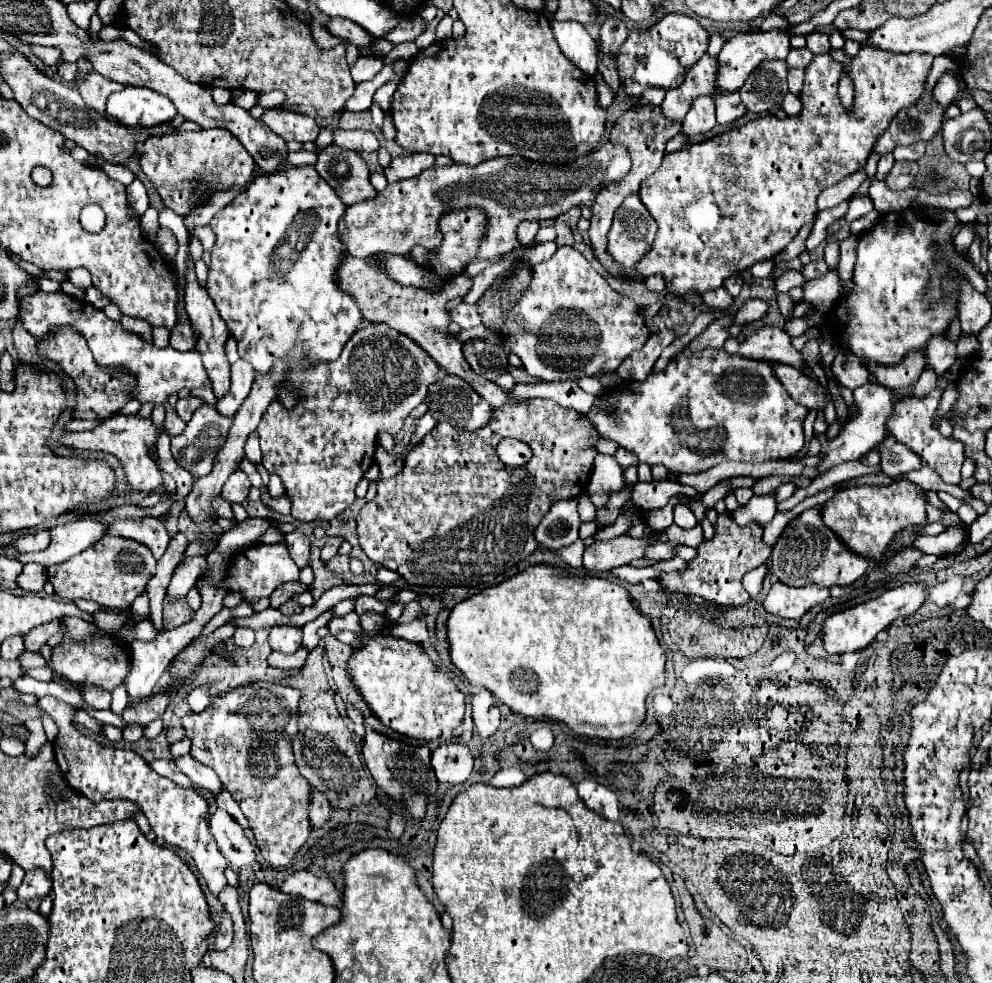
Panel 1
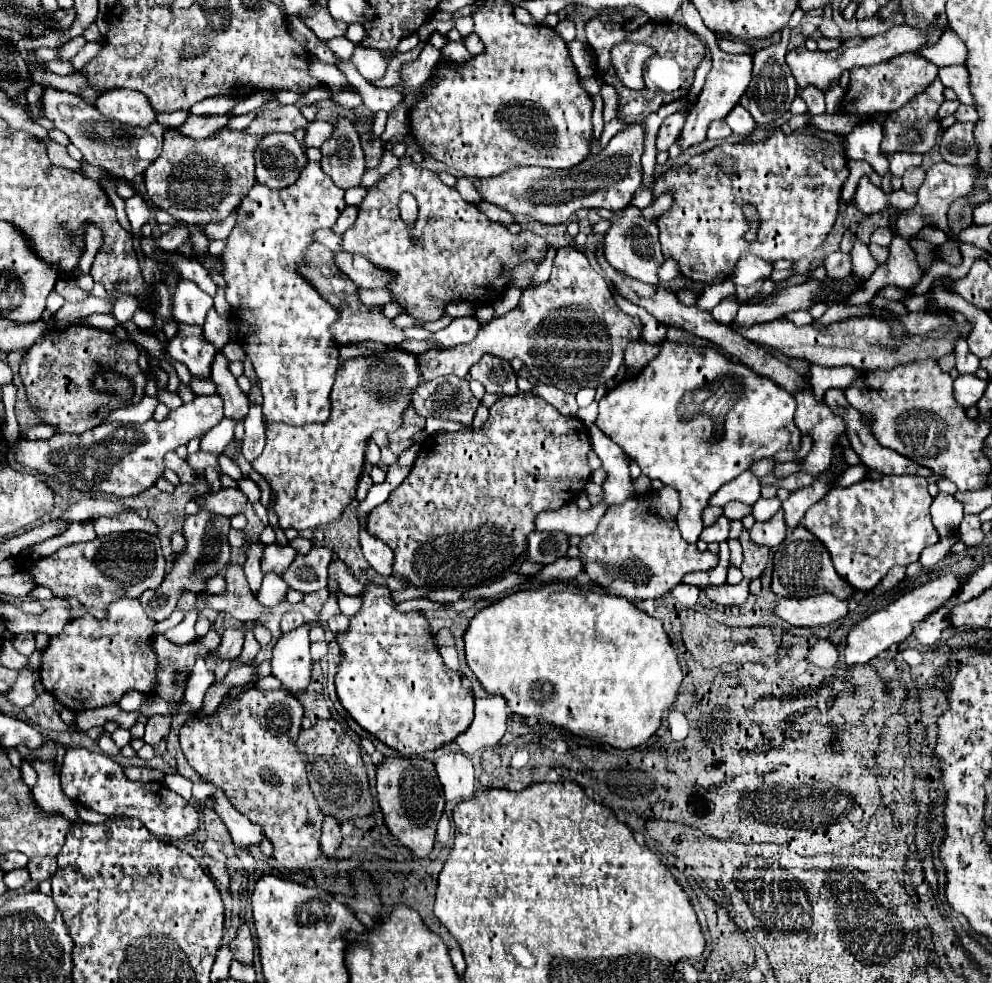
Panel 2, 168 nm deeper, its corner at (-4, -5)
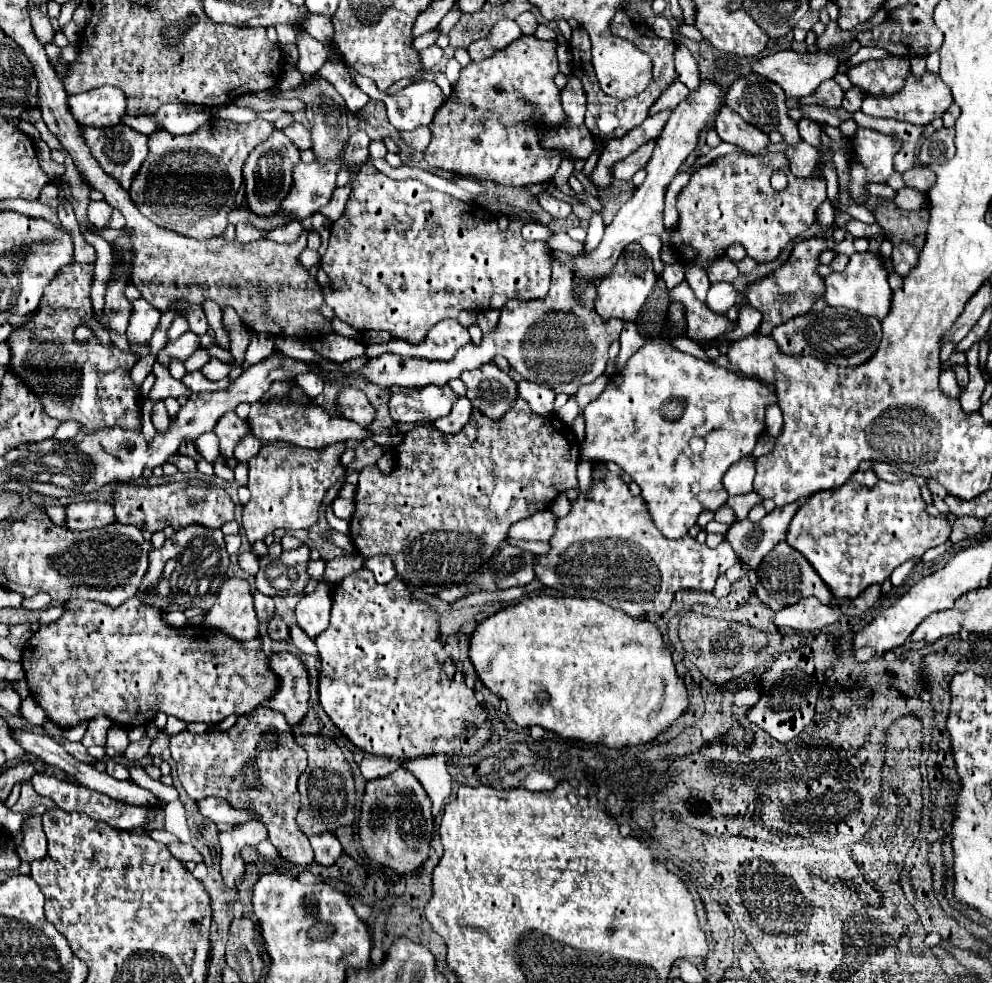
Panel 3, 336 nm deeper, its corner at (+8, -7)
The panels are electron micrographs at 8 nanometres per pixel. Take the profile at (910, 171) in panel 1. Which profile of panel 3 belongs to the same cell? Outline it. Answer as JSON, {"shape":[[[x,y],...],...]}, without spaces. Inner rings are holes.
{"shape":[[[912,167],[906,173],[902,173],[902,179],[904,179],[904,185],[910,189],[928,191],[934,185],[936,175],[926,167]]]}

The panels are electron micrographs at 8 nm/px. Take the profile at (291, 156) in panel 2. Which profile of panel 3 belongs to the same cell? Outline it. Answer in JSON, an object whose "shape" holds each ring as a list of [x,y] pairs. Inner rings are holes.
{"shape":[[[274,131],[264,143],[260,143],[246,159],[244,163],[244,181],[246,181],[246,203],[256,211],[258,215],[274,213],[280,205],[282,197],[292,187],[292,167],[300,161],[300,151],[292,145],[292,141],[280,133]]]}

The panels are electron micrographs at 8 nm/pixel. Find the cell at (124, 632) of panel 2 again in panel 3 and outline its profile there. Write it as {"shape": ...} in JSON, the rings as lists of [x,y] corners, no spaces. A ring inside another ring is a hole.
{"shape":[[[72,599],[66,603],[66,611],[64,615],[48,625],[42,625],[32,639],[24,645],[24,653],[22,653],[22,665],[24,665],[24,673],[26,673],[26,681],[30,687],[30,695],[34,697],[34,701],[46,711],[46,715],[60,727],[70,727],[76,725],[80,721],[90,721],[96,715],[108,715],[114,723],[124,725],[124,727],[134,727],[134,725],[148,725],[154,715],[158,711],[164,711],[166,715],[174,715],[178,719],[184,719],[186,723],[192,721],[202,721],[202,723],[218,723],[224,717],[232,715],[232,713],[250,713],[254,711],[262,701],[270,699],[272,691],[276,691],[276,677],[272,675],[272,671],[268,671],[268,657],[262,651],[246,651],[240,647],[238,641],[228,639],[226,635],[220,635],[218,631],[208,631],[208,627],[204,625],[188,625],[182,629],[174,629],[162,623],[160,617],[160,609],[156,607],[144,607],[138,599],[128,599],[124,601],[120,607],[110,607],[106,603],[98,603],[98,601],[86,601],[86,599]]]}

